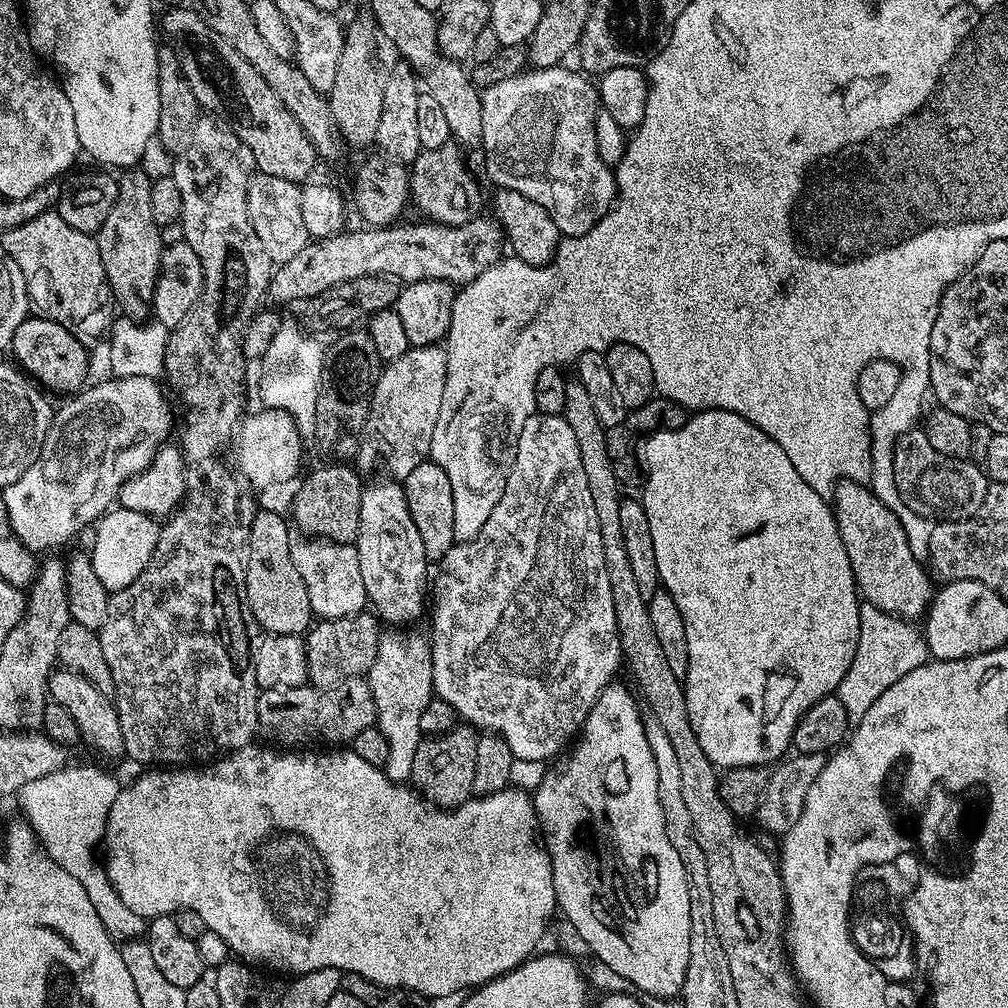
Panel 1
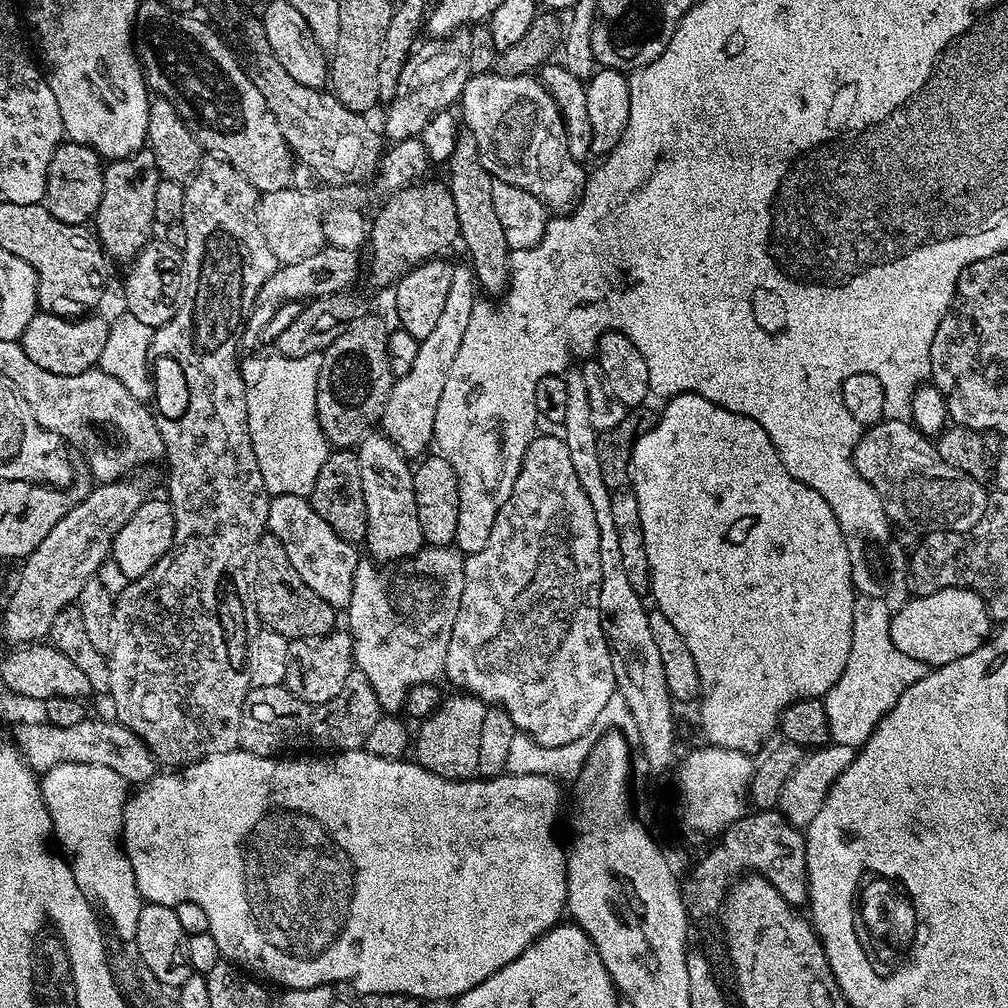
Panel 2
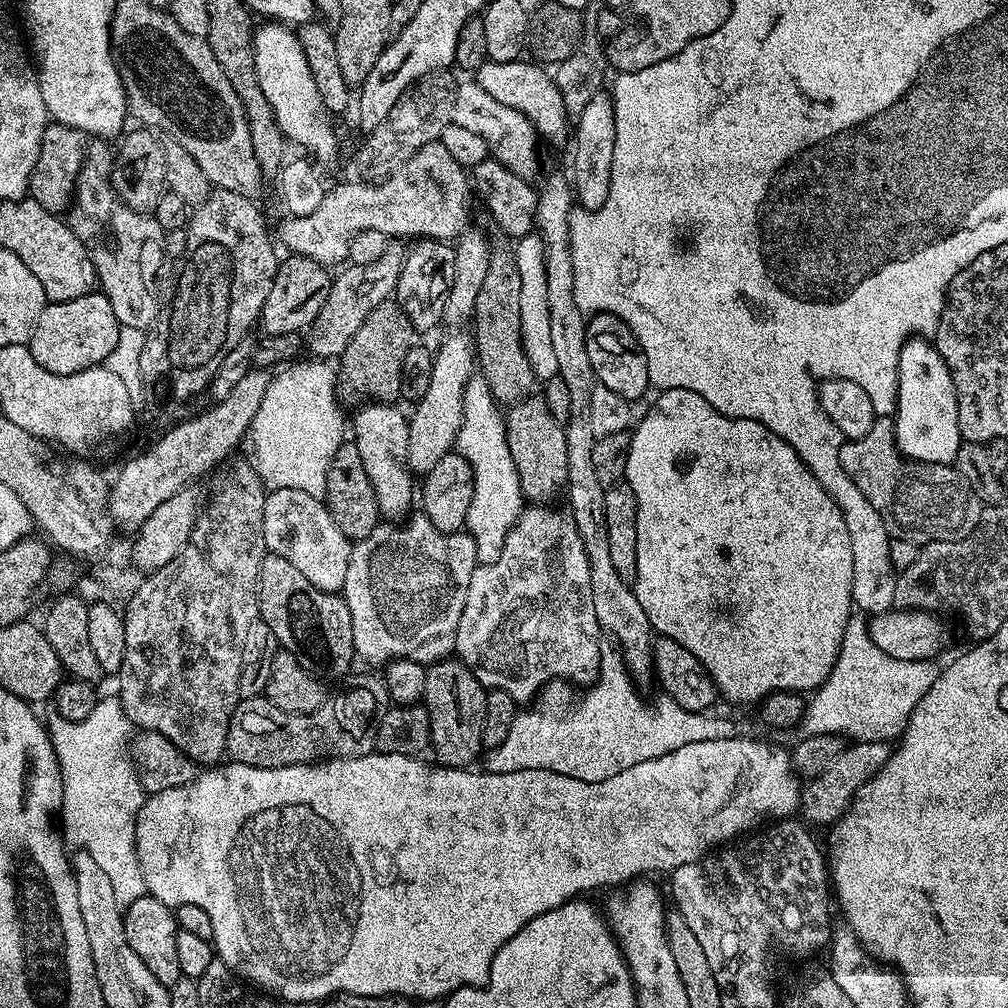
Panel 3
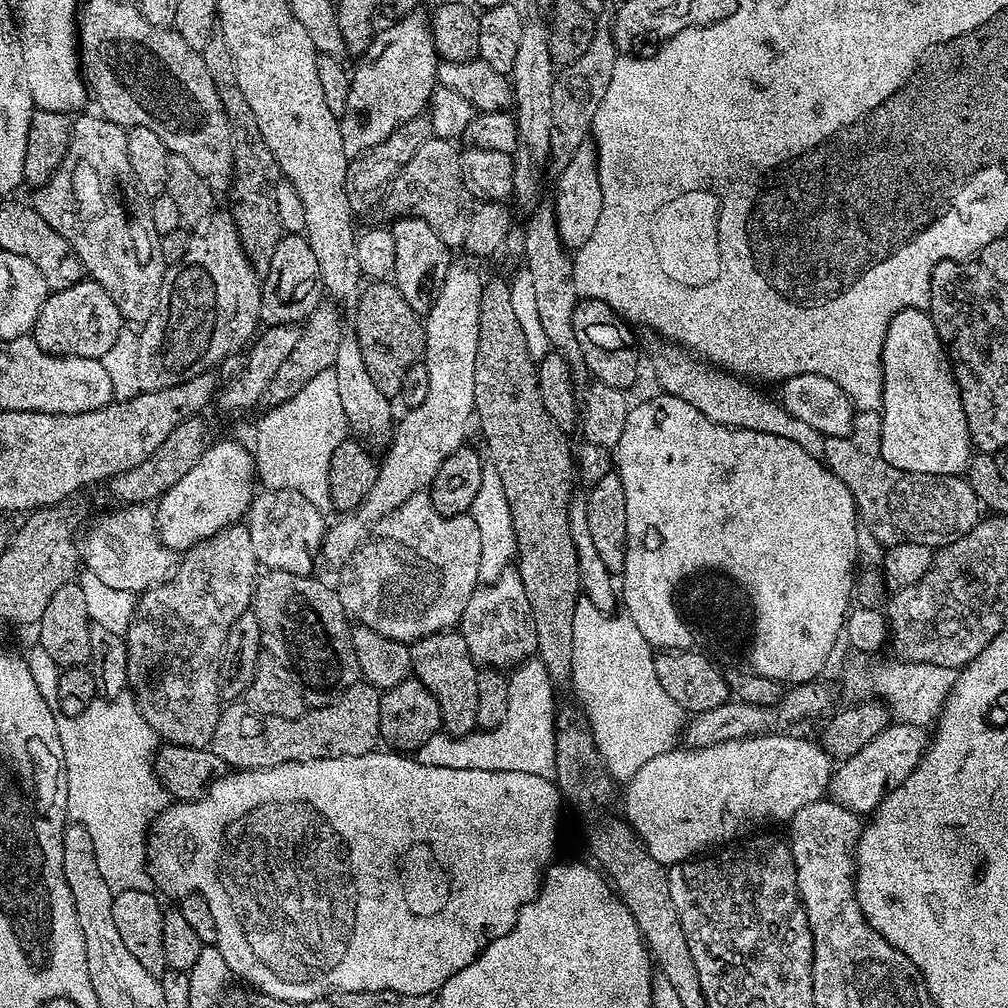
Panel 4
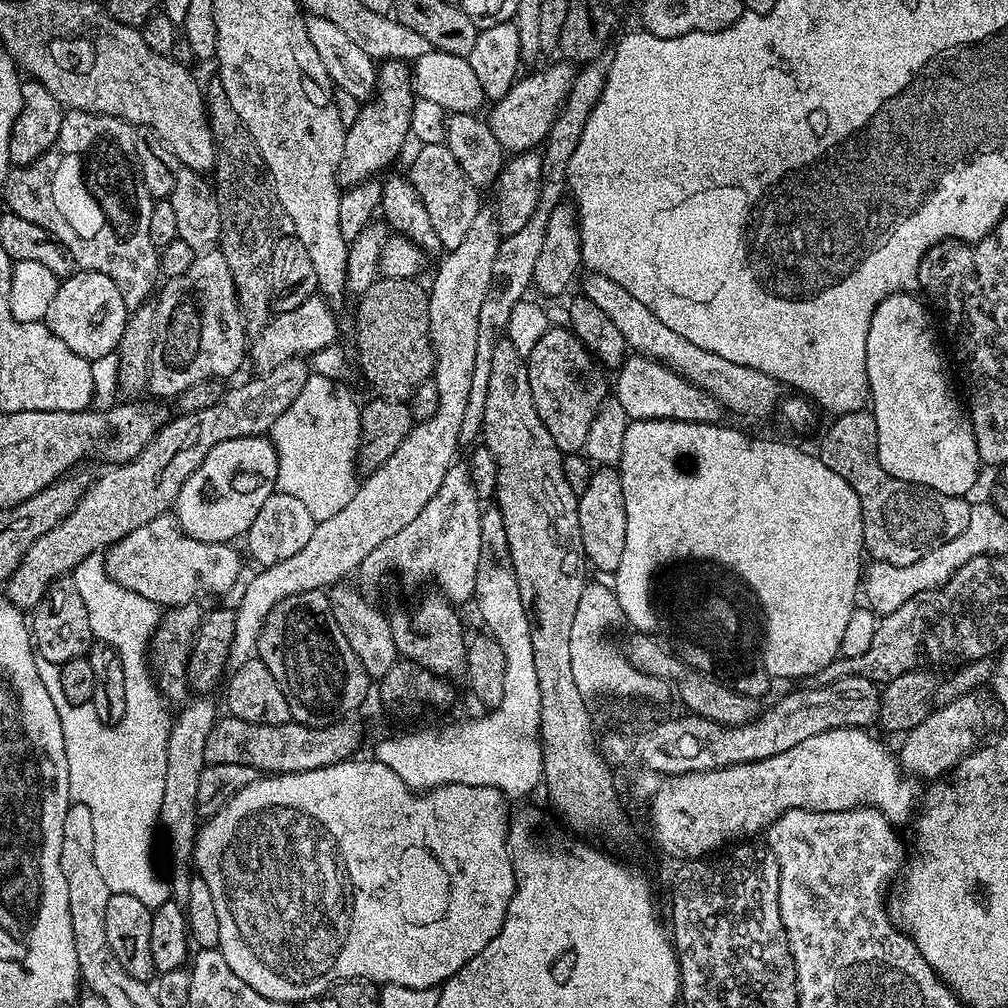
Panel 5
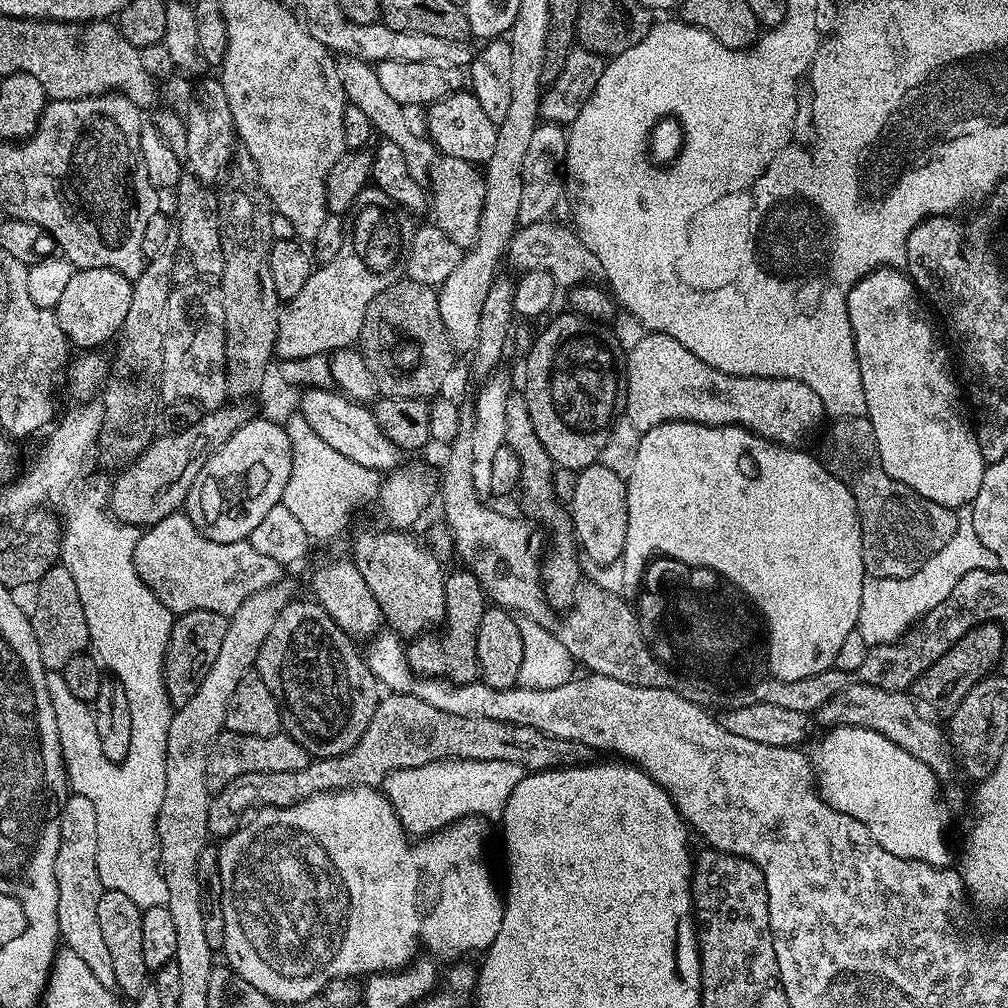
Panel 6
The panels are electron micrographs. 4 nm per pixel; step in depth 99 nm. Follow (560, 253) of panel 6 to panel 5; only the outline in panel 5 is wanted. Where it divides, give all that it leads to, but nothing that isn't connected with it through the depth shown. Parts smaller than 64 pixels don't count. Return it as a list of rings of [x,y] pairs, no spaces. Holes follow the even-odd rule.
[[[589,271],[587,275],[582,288],[583,296],[594,302],[594,306],[603,310],[606,318],[618,326],[618,334],[622,334],[625,345],[633,353],[667,364],[692,384],[708,392],[723,407],[725,404],[734,412],[764,416],[772,407],[775,409],[781,403],[782,385],[780,381],[770,378],[770,374],[762,374],[762,370],[754,370],[750,366],[738,366],[738,362],[729,362],[710,350],[702,350],[702,346],[694,346],[694,342],[686,342],[682,334],[674,334],[670,326],[665,326],[660,319],[654,318],[654,314],[650,314],[650,310],[646,310],[646,306],[642,306],[634,294],[630,294],[630,290],[618,286],[618,282],[601,272]]]

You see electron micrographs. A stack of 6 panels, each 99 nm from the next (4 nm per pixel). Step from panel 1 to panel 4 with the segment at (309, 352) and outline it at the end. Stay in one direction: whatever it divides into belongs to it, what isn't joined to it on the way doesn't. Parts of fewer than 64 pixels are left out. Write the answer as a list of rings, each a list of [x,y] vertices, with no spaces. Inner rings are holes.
[[[335,368],[322,370],[294,398],[267,410],[256,424],[254,455],[259,483],[265,489],[294,490],[318,511],[327,513],[332,508],[330,458],[334,458],[334,450],[338,450],[350,432],[346,410],[342,410],[342,397],[338,394]]]

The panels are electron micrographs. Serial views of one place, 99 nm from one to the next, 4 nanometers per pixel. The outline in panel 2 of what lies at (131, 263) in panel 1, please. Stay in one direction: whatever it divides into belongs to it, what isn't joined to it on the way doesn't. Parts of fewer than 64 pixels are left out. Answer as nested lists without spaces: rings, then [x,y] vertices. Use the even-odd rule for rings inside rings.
[[[148,146],[128,156],[109,159],[104,164],[104,189],[94,217],[94,235],[100,241],[105,257],[131,262],[149,247],[148,239],[156,224],[154,194],[161,178],[155,154]]]

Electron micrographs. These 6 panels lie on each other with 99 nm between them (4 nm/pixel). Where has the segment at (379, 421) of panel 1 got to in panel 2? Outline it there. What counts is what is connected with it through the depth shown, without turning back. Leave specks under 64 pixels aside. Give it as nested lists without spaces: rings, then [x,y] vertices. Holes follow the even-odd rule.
[[[457,263],[452,269],[450,291],[446,294],[438,323],[434,325],[434,330],[430,330],[430,334],[426,334],[424,340],[419,341],[414,366],[406,374],[395,377],[390,398],[380,416],[379,427],[384,435],[392,439],[394,446],[409,458],[423,457],[433,443],[434,414],[438,414],[438,398],[442,398],[442,386],[446,386],[450,366],[454,366],[454,358],[458,358],[458,346],[462,346],[462,334],[466,334],[466,326],[470,323],[470,314],[476,305],[477,296],[478,285],[471,267],[467,263]]]

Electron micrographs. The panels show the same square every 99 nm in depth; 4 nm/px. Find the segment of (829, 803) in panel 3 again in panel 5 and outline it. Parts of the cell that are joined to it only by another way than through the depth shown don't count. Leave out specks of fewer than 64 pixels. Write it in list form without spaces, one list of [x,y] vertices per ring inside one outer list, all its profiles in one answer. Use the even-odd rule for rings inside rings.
[[[975,690],[949,699],[946,702],[949,704],[944,704],[941,708],[939,705],[928,713],[925,720],[918,722],[918,726],[908,729],[903,737],[905,740],[900,752],[898,748],[898,759],[901,765],[909,773],[917,772],[920,776],[936,776],[932,778],[940,778],[951,773],[964,757],[976,751],[983,741],[980,739],[983,738],[984,731],[994,727],[996,719],[1002,715],[997,701],[991,695],[988,697],[983,694],[983,691]]]

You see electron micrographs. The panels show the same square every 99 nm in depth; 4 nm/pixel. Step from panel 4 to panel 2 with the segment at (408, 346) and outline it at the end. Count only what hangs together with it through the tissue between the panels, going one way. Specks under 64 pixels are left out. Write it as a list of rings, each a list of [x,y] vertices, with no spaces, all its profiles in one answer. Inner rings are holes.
[[[363,314],[345,324],[320,356],[316,413],[320,429],[333,449],[355,449],[380,423],[394,383],[391,354],[388,353],[389,333],[389,326],[378,317]]]

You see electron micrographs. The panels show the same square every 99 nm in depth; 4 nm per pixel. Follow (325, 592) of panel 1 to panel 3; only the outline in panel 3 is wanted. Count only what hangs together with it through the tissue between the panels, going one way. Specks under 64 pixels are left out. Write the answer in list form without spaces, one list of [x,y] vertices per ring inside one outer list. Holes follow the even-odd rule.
[[[302,490],[269,491],[262,510],[262,534],[265,549],[273,556],[286,558],[306,582],[323,592],[339,593],[343,589],[352,544],[334,526],[334,518],[330,518],[328,505],[323,500],[310,498]]]

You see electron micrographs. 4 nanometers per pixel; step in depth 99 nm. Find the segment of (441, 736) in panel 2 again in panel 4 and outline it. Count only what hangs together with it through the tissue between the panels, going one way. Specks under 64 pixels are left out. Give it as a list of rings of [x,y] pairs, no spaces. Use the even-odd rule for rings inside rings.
[[[449,630],[447,632],[435,632],[433,636],[427,636],[421,640],[415,641],[411,645],[412,650],[412,670],[415,679],[422,682],[422,686],[426,686],[426,690],[430,690],[430,694],[434,694],[434,698],[438,702],[438,706],[442,710],[442,728],[449,736],[466,736],[469,732],[477,731],[476,719],[478,718],[478,665],[472,660],[470,650],[466,650],[466,642],[460,637],[459,631]]]

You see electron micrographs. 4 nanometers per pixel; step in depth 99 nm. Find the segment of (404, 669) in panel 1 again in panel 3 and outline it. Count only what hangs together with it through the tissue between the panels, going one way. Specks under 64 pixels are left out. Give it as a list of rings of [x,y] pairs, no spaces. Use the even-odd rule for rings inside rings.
[[[423,514],[409,515],[403,522],[377,524],[366,538],[352,544],[342,589],[350,610],[355,655],[377,666],[383,666],[389,660],[413,660],[427,666],[449,659],[456,650],[458,622],[462,618],[462,606],[466,606],[470,574],[474,574],[476,565],[474,538],[467,531],[443,532]]]

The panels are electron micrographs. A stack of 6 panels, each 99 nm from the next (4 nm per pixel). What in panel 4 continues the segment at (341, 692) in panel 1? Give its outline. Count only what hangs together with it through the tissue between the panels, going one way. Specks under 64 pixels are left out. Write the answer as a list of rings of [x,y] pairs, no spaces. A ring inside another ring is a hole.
[[[357,682],[351,684],[345,692],[335,697],[336,704],[328,704],[325,708],[305,711],[298,718],[278,718],[277,716],[262,716],[258,712],[245,711],[245,716],[235,716],[225,711],[220,717],[216,733],[210,748],[226,763],[236,770],[249,768],[273,768],[286,762],[306,762],[307,760],[321,760],[322,758],[346,758],[347,756],[361,756],[373,751],[381,743],[380,727],[378,726],[378,710],[380,709],[381,693],[371,684]]]

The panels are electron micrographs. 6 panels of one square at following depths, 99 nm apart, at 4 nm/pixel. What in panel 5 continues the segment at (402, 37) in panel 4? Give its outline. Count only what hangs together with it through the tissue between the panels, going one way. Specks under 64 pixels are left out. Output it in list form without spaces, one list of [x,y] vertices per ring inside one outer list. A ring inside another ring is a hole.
[[[385,60],[376,74],[376,91],[371,100],[361,107],[354,126],[344,133],[342,162],[338,162],[336,181],[341,189],[353,188],[371,180],[396,156],[396,151],[410,140],[412,127],[412,68],[402,60]]]

